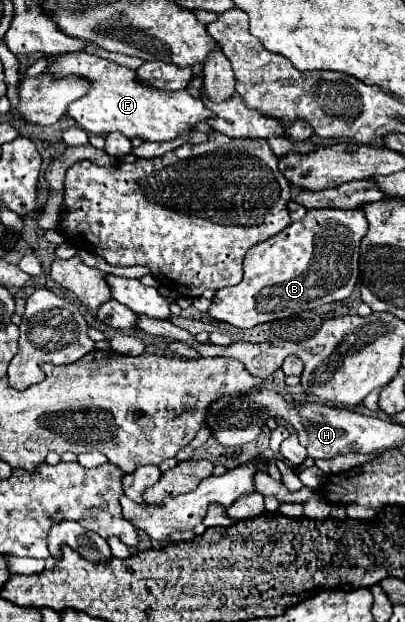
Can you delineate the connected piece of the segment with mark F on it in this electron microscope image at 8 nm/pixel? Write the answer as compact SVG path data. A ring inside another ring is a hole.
M71 52L59 56L53 64L47 66L47 72L57 78L79 74L91 80L91 90L87 96L71 102L67 114L91 134L111 134L115 130L123 132L127 138L141 138L143 142L169 142L177 136L189 134L199 122L213 118L215 114L203 104L203 100L193 98L187 90L179 92L159 92L143 86L135 78L135 70L119 66L111 60L89 56L83 52Z

